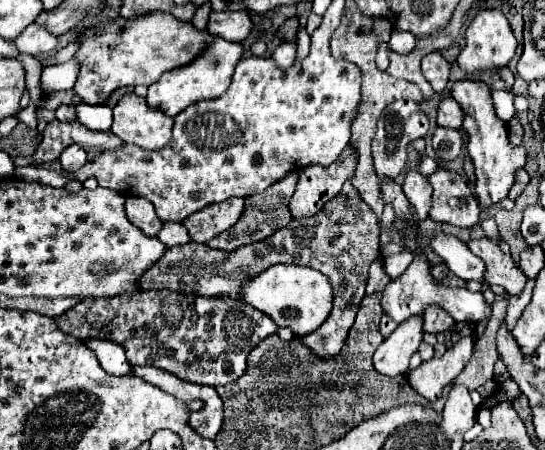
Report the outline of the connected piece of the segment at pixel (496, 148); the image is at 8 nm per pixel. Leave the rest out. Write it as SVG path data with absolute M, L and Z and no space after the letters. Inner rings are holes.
M456 82L452 84L452 98L464 108L464 124L462 128L468 132L468 152L476 170L476 198L482 210L492 204L498 204L508 196L510 186L514 184L514 174L528 162L528 150L524 146L512 148L508 142L508 126L494 114L494 104L490 100L490 90L480 82Z

